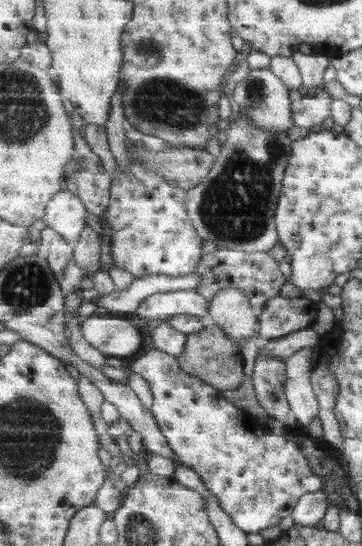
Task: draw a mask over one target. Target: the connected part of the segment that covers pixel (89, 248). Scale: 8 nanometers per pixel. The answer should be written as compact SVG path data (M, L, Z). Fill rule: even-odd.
M85 228L80 240L74 244L74 259L86 270L89 278L101 271L101 242L101 236L93 228Z

